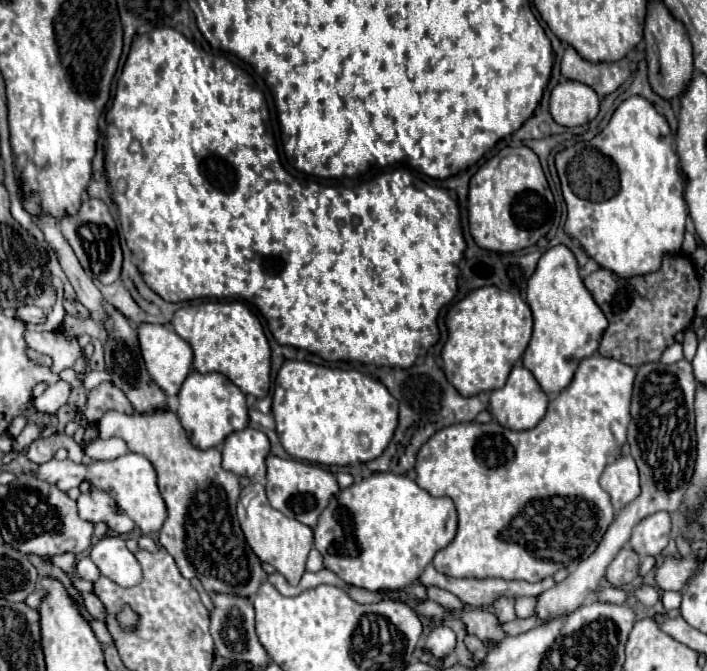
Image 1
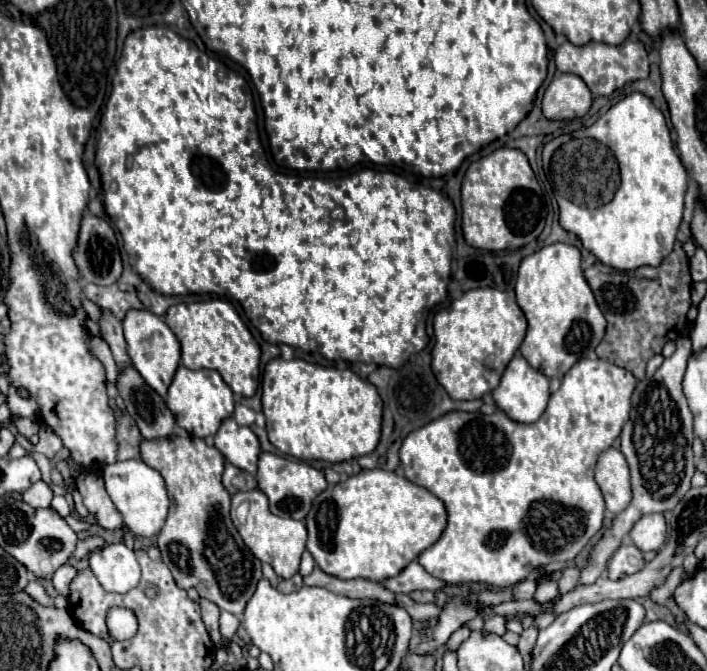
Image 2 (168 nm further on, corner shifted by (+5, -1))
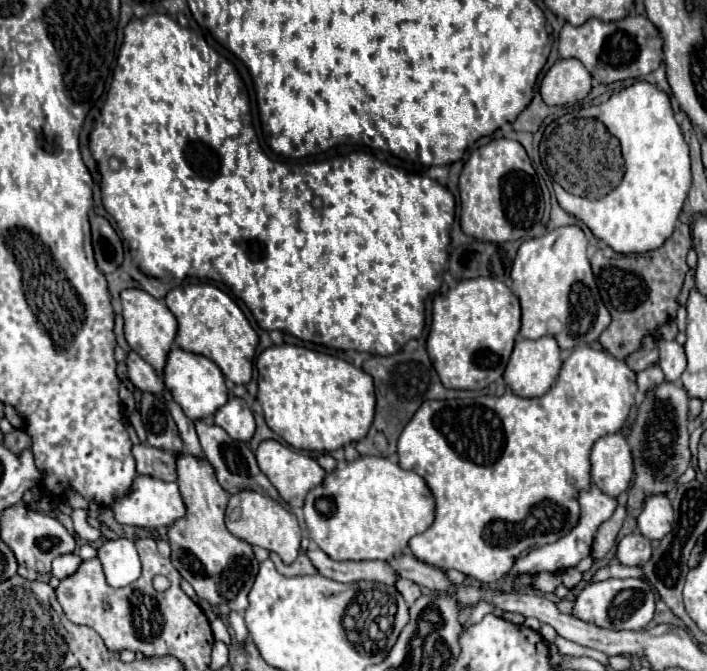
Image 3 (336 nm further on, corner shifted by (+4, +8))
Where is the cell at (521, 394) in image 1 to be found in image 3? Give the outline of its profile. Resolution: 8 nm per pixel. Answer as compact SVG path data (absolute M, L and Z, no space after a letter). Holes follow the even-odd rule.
M550 336L538 338L538 340L518 338L514 352L510 356L510 362L504 370L504 382L520 398L540 398L542 394L546 394L546 390L556 380L560 364L562 364L560 350L558 350L558 344L556 344L554 338L550 338Z

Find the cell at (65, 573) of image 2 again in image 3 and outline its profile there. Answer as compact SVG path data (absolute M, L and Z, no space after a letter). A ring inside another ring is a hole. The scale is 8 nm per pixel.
M64 554L64 556L58 556L54 562L52 562L52 576L56 576L58 580L74 574L80 566L80 556L78 554Z

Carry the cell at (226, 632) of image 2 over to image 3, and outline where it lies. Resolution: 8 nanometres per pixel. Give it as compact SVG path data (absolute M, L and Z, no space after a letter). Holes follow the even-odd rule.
M216 618L216 620L212 622L212 632L214 632L216 640L222 640L222 642L230 644L230 636L228 636L228 628L226 628L226 624L224 624L224 620L222 620L222 618Z

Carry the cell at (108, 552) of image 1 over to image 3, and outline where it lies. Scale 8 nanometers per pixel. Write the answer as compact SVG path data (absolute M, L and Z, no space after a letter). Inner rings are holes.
M128 538L106 540L98 548L98 560L112 588L124 588L140 578L140 558L134 542Z

